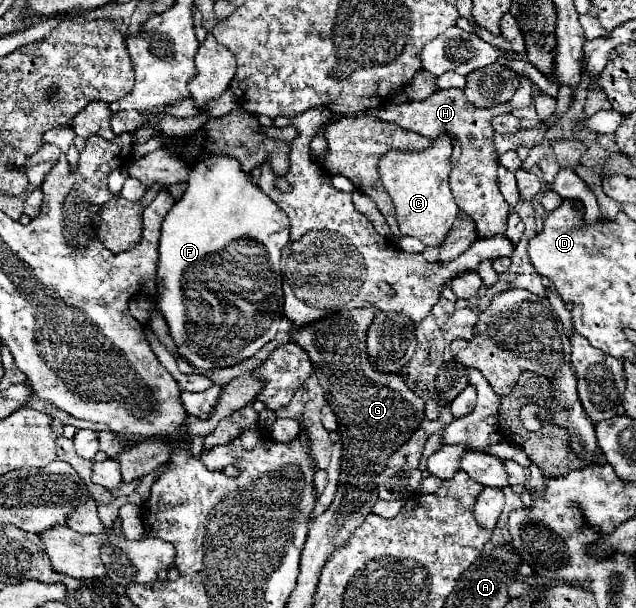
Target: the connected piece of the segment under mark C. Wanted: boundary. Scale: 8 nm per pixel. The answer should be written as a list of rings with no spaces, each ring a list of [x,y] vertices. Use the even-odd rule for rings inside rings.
[[[442,134],[438,138],[432,138],[432,142],[434,144],[430,148],[420,152],[386,152],[378,162],[378,172],[386,192],[396,206],[396,220],[400,232],[422,240],[426,246],[440,246],[454,220],[458,218],[460,208],[456,206],[456,200],[448,186],[448,158],[452,154],[450,136]]]

